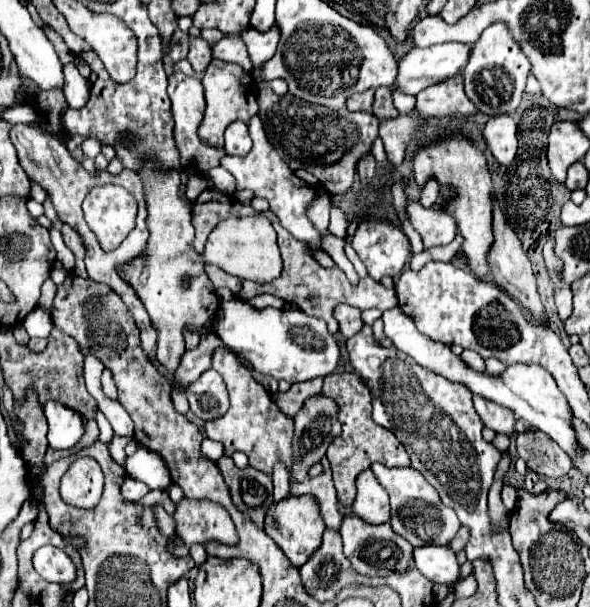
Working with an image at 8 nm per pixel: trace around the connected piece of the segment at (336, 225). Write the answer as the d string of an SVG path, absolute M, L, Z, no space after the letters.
M332 197L330 198L331 209L329 230L330 232L333 232L335 236L339 236L339 238L345 238L345 232L347 232L347 224L349 224L349 220L347 220L347 214L341 210L341 206L337 206L337 204L332 201Z

